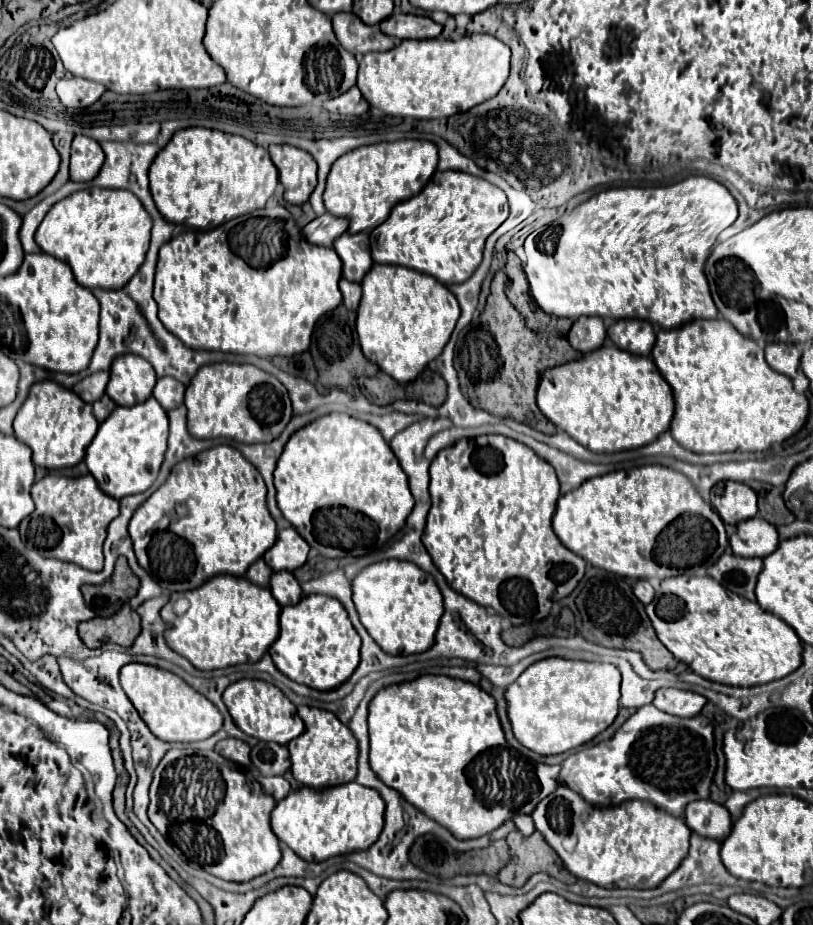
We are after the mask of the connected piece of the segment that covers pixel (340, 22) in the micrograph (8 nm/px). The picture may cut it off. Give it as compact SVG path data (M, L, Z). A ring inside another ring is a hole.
M335 14L333 16L333 32L339 44L355 56L367 52L387 52L395 46L393 38L383 34L379 26L367 26L357 20L353 14Z

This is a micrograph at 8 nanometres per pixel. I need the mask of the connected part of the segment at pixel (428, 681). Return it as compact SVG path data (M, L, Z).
M421 676L413 682L383 688L369 704L369 762L377 778L417 806L427 818L447 828L457 840L491 834L515 814L531 814L533 808L557 788L559 766L515 760L501 730L495 700L479 686L449 678Z

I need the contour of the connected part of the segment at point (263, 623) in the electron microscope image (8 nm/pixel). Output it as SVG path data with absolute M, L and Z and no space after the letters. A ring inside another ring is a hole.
M229 574L213 576L203 586L187 592L173 592L169 602L161 608L161 618L167 624L165 642L167 646L187 658L199 670L217 670L243 662L257 662L271 648L279 636L279 612L281 606L273 600L273 594L267 588L257 588L247 578L237 578Z

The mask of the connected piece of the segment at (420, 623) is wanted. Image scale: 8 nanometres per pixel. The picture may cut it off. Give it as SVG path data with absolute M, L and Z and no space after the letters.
M383 560L363 568L353 580L353 602L361 624L387 654L419 654L435 644L435 632L443 616L443 596L433 576L415 564Z

